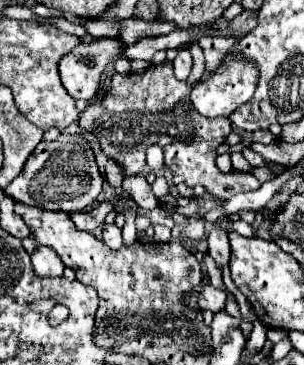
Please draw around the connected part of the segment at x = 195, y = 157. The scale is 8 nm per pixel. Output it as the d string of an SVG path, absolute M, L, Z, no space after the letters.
M169 62L151 66L143 74L115 74L111 92L85 108L79 126L83 132L91 132L99 138L107 158L119 162L125 168L125 174L139 174L145 166L147 146L157 144L165 152L165 166L173 174L183 176L185 184L191 188L201 184L219 200L227 200L239 192L257 190L261 184L253 174L229 174L217 168L217 146L231 134L231 122L225 116L205 118L197 114L189 102L189 94L191 86L175 78Z

